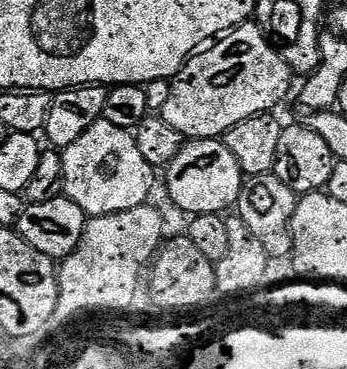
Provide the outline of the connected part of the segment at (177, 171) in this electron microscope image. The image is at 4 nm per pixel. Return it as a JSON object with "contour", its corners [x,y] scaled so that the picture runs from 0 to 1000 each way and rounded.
{"contour":[[[556,377],[522,401],[516,420],[484,447],[476,501],[487,509],[487,534],[542,583],[571,577],[646,580],[648,566],[669,569],[683,553],[700,499],[700,472],[677,420],[654,409],[646,379],[637,377]]]}

